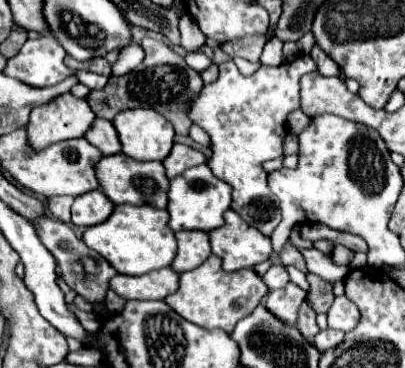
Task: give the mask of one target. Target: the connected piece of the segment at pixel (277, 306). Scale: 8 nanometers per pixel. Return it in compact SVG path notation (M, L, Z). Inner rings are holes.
M292 281L284 289L276 289L268 295L266 307L276 313L276 317L282 317L284 321L296 323L296 313L300 303L306 299L306 291L292 285Z

